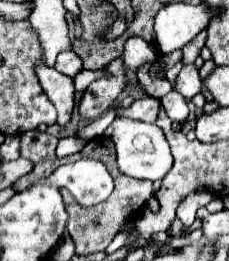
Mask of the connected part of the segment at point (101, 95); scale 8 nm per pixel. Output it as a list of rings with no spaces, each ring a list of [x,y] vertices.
[[[115,58],[113,62],[107,64],[107,72],[109,76],[95,80],[95,92],[87,90],[81,98],[79,104],[79,114],[83,118],[99,118],[103,112],[107,112],[115,100],[119,98],[119,94],[125,90],[129,78],[125,74],[125,66],[121,58]]]

